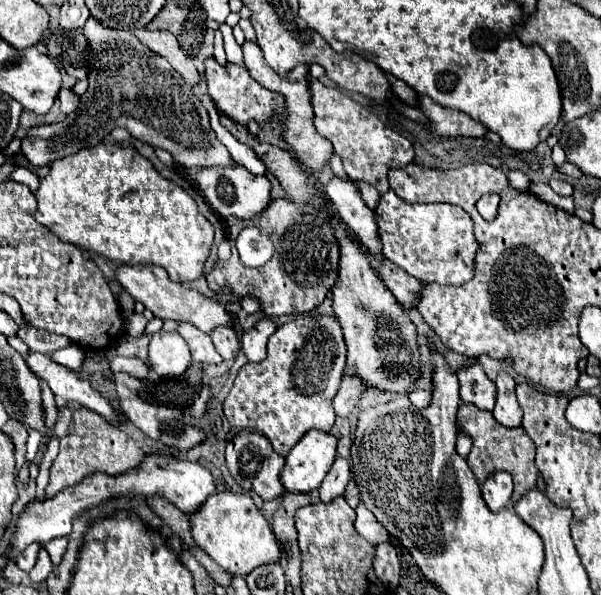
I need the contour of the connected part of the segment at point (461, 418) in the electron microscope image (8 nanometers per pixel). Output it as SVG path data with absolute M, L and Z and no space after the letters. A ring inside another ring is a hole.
M472 405L458 407L458 423L474 439L472 451L466 457L466 461L468 461L468 467L472 469L472 473L476 475L476 479L480 483L494 471L508 471L514 479L514 493L512 493L512 499L510 499L510 507L522 495L526 495L530 489L536 487L536 479L538 479L538 471L536 471L536 463L534 463L536 447L534 447L532 439L524 433L522 427L506 429L504 425L496 423L496 419L490 411L482 411L482 409L472 407Z

